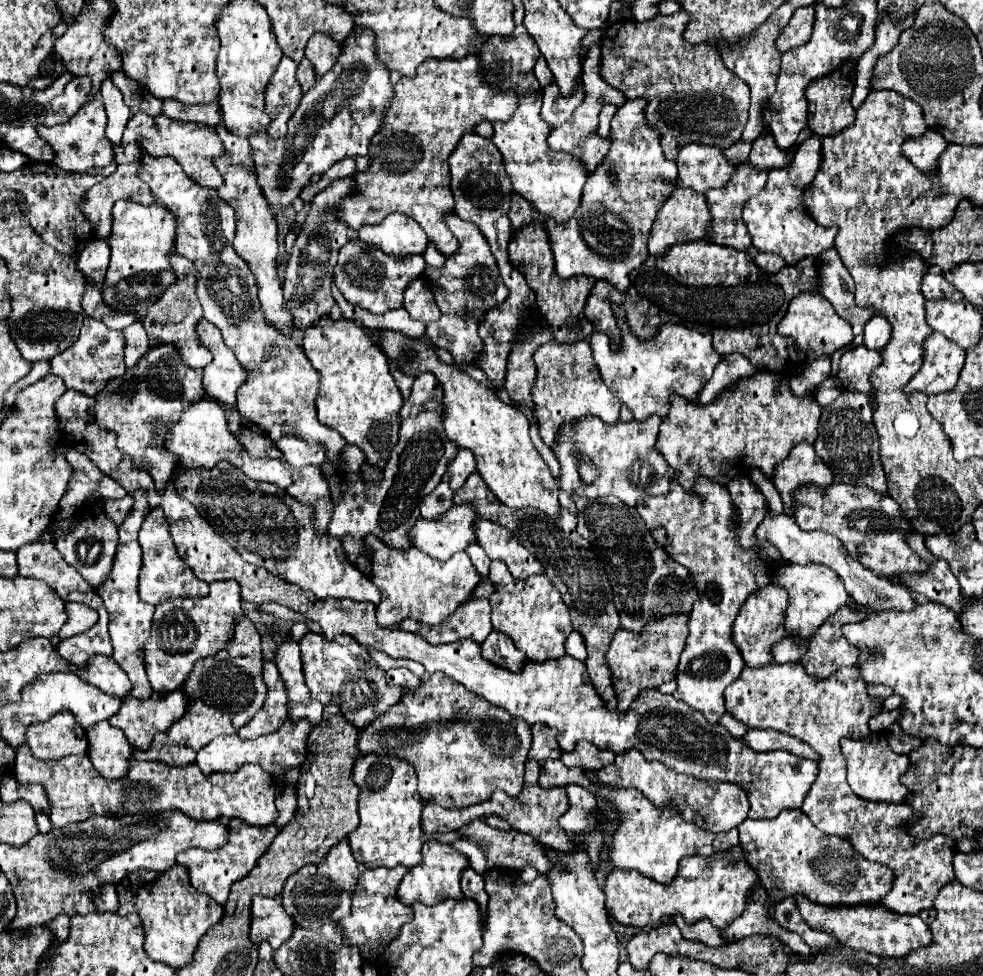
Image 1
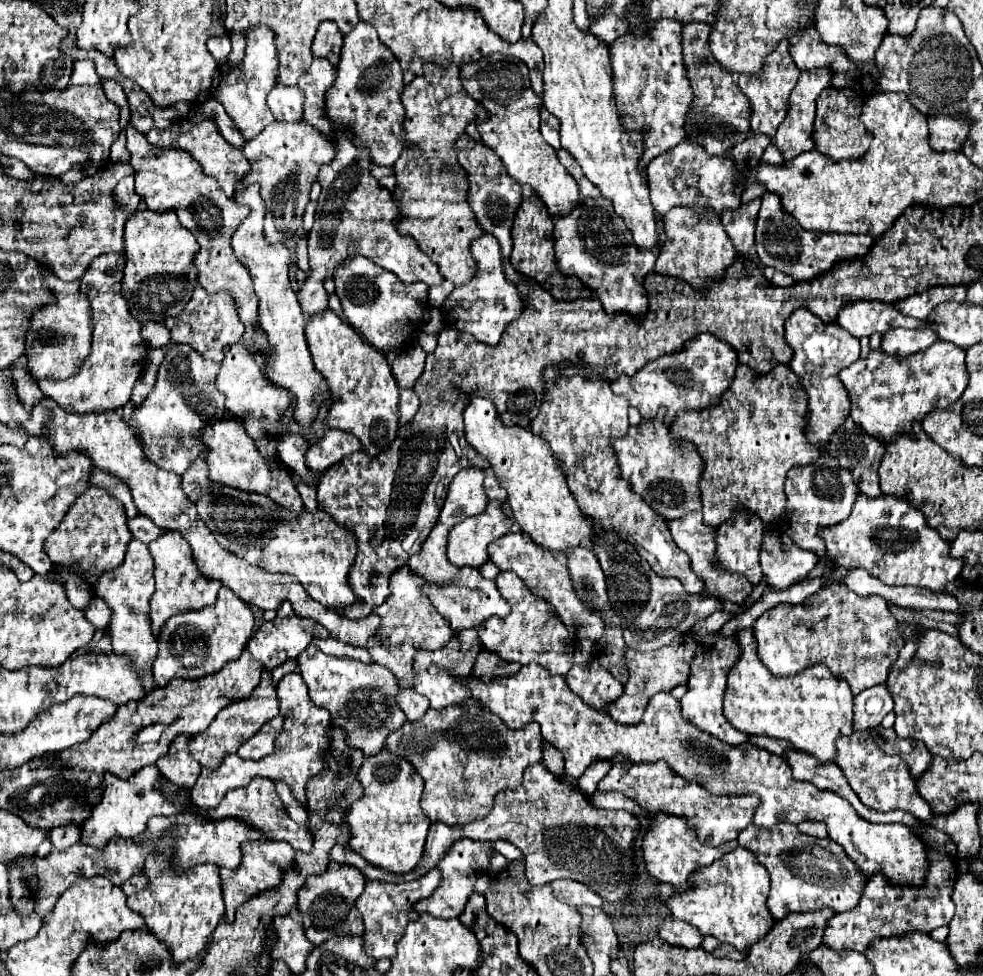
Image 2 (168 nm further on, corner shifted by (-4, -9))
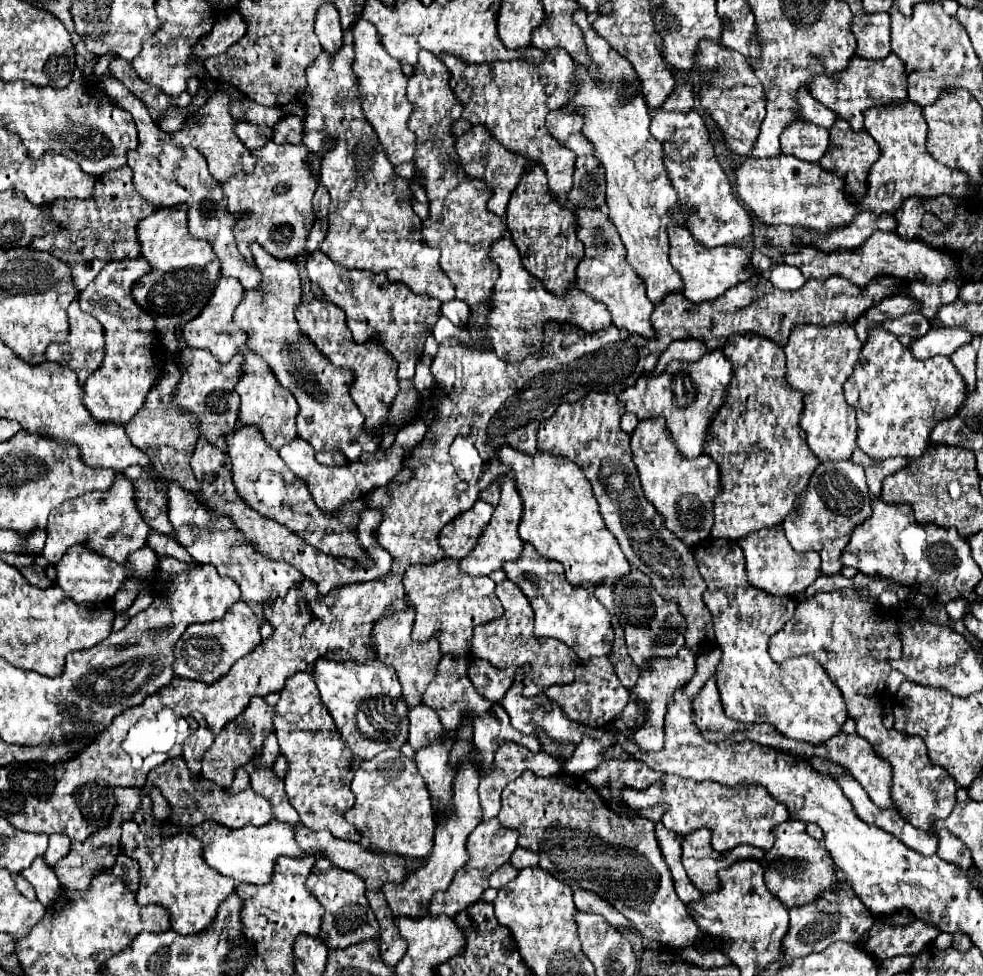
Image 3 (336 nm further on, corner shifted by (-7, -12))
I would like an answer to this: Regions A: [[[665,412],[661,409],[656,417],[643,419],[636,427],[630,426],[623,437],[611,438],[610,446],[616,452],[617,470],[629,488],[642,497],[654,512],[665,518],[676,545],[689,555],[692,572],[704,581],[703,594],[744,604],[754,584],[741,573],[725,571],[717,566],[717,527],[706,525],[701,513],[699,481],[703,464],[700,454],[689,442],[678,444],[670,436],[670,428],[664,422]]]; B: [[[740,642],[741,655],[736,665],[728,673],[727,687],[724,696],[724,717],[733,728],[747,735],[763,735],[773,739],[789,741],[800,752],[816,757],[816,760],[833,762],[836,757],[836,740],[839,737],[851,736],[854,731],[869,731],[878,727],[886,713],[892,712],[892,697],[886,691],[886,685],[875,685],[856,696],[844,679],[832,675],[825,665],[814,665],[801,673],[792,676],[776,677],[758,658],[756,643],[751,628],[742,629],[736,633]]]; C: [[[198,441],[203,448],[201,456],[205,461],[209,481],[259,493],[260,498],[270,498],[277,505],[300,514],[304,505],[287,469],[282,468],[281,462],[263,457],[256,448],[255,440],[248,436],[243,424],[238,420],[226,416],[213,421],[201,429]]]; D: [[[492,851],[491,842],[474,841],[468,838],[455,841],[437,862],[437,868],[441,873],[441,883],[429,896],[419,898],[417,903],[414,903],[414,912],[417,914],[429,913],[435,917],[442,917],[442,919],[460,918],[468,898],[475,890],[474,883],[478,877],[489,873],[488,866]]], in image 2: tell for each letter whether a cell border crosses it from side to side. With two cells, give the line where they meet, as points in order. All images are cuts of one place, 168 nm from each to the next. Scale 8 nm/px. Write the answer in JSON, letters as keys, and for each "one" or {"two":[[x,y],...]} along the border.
{"A":{"two":[[700,510],[688,512],[684,516],[665,519]]},"B":{"two":[[855,696],[853,698],[854,730]]},"C":"one","D":"one"}

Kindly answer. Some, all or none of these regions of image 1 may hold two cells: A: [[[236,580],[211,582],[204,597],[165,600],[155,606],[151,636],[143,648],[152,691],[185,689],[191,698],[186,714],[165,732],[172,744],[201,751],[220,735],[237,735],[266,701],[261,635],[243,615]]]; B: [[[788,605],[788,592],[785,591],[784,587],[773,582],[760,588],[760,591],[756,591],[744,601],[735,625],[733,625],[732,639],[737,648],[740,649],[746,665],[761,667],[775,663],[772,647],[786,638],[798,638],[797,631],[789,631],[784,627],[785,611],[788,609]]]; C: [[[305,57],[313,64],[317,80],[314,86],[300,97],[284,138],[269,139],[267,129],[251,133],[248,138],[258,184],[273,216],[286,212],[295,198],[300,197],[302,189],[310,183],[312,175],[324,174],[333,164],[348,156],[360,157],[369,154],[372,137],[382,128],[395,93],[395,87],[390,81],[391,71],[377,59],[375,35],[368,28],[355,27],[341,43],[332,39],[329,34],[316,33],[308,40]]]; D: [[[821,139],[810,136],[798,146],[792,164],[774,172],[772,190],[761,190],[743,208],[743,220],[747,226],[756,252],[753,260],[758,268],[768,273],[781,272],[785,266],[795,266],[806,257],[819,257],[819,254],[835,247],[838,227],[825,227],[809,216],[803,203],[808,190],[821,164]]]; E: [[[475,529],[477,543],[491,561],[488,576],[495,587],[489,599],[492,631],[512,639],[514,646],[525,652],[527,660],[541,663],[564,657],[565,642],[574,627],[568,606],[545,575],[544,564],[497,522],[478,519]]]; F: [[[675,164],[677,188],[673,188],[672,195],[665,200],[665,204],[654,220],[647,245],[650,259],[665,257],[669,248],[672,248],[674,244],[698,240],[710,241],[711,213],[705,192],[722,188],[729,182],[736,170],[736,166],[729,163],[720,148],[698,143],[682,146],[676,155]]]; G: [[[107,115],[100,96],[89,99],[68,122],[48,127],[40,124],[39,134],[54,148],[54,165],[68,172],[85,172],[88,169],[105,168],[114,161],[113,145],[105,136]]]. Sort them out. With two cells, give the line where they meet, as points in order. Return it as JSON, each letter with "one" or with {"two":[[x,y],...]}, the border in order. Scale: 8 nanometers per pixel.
{"A":{"two":[[243,616],[236,621],[226,647],[214,655],[201,658],[185,677],[184,687]]},"B":"one","C":{"two":[[341,43],[339,45],[339,55],[334,65],[317,79]]},"D":{"two":[[756,253],[759,251],[775,253],[787,265]]},"E":{"two":[[491,561],[500,559],[511,575],[516,578],[525,579],[535,573],[544,575]]},"F":{"two":[[677,187],[687,187],[704,193]]},"G":"one"}

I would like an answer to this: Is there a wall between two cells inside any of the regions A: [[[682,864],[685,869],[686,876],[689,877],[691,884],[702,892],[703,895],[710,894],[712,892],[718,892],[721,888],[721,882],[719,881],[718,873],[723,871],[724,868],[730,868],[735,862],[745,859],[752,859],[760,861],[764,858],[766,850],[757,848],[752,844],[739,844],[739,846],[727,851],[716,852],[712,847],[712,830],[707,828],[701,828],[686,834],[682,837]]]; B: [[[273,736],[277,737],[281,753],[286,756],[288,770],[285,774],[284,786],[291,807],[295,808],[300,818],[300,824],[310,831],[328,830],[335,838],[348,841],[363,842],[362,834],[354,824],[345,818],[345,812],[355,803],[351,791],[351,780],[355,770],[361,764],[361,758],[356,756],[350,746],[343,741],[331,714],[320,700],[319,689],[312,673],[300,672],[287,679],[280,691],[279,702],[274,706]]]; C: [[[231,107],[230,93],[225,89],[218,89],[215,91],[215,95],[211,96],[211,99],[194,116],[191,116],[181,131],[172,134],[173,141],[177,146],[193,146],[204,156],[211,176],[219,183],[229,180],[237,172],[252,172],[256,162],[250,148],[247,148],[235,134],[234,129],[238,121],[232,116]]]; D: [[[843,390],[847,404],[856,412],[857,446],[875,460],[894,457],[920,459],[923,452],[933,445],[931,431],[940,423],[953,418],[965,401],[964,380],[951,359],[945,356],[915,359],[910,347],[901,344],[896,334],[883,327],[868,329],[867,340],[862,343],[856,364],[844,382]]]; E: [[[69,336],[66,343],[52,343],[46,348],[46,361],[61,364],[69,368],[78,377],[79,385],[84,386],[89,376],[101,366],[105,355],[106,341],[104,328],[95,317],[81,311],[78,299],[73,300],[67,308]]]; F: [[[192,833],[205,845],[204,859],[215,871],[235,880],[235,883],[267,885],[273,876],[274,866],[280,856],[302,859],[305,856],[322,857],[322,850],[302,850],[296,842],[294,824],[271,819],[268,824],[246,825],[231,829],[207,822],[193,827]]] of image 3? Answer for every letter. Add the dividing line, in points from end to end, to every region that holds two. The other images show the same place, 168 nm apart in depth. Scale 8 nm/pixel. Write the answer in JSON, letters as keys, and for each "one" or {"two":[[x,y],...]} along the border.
{"A":"one","B":"one","C":"one","D":"one","E":"one","F":"one"}

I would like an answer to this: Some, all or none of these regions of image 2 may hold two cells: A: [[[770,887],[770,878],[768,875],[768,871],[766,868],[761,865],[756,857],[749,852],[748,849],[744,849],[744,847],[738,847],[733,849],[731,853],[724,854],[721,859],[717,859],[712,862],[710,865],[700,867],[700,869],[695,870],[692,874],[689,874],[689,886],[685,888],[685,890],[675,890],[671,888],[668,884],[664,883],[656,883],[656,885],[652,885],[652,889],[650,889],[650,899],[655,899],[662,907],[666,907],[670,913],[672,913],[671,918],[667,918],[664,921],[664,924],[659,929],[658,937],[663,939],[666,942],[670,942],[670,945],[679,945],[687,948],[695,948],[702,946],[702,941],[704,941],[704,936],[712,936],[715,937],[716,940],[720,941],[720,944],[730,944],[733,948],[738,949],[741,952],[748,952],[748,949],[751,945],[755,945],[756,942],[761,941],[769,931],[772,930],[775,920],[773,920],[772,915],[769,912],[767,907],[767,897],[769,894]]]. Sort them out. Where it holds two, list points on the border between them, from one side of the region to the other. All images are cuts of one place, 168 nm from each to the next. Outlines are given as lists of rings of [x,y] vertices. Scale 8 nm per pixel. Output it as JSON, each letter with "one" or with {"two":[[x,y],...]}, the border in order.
{"A":{"two":[[671,918],[687,922],[703,936]]}}

